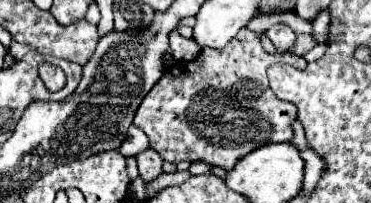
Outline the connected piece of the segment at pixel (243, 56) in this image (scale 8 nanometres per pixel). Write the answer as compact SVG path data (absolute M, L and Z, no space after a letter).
M242 28L232 38L232 42L228 42L224 48L202 50L198 58L190 62L176 62L170 68L166 68L164 76L154 84L154 88L142 100L134 116L134 124L146 132L146 136L150 138L150 146L166 162L174 162L174 164L178 164L180 160L206 162L210 166L220 166L224 170L230 170L242 156L264 144L292 140L294 136L292 122L296 120L298 110L290 102L282 102L274 96L274 92L268 86L266 70L270 64L276 62L294 64L296 60L298 58L290 54L274 56L266 52L260 44L258 34Z

